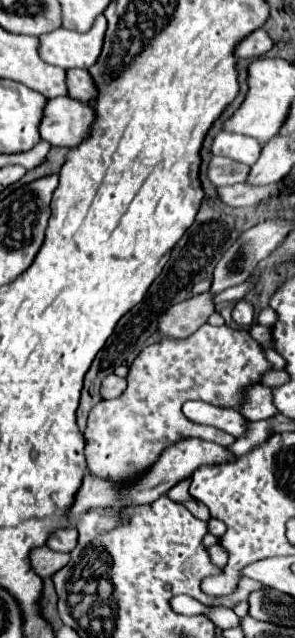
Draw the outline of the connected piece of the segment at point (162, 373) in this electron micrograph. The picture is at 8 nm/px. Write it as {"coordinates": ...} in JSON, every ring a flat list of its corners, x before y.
{"coordinates":[[202,325,186,339,162,339,160,343,142,349,130,365,126,377,128,387,122,397,100,401,90,411,88,427,84,431,88,469,112,481,132,481,156,461,164,447,182,437,198,437,228,447,234,443,234,437,186,419,182,405,188,399,200,399,236,409,244,389,258,383,260,375,268,369,270,363,258,341,254,341,248,331,232,329,228,325]]}

